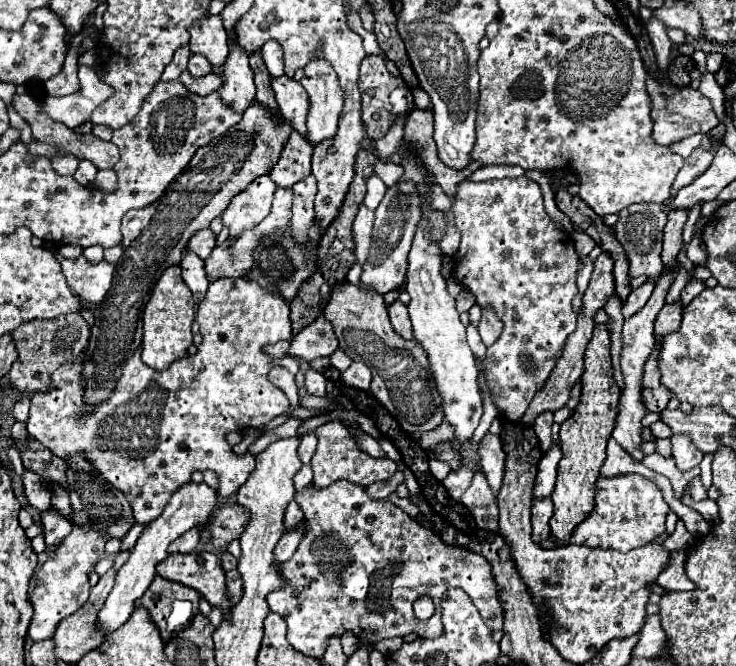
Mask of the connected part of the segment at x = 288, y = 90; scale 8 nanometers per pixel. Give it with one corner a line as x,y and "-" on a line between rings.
282,75
278,79
272,79
272,89
274,89
282,117
292,125
294,131
298,131
302,137
308,137
306,135
308,93
304,91
304,87
298,81
286,79

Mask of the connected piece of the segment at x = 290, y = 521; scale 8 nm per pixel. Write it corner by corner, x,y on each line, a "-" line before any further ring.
290,501
290,505
286,507
286,517
284,517
284,527
286,527
286,531
294,529
300,521
302,521
302,511
298,511
296,501

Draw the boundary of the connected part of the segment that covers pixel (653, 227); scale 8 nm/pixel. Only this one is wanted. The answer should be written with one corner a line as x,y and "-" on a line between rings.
634,203
618,213
614,231
616,231
620,245
624,247
626,255
628,255
630,277
638,277
644,273
648,279
656,279
662,273
660,251
662,251
662,233
664,233
664,225
666,225
664,209
666,209
666,205
658,205
658,203
650,203
650,205

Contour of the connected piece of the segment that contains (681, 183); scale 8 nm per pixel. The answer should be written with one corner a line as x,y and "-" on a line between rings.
702,147
694,149
692,155
686,159
684,167
680,169
680,173
678,173
676,179
674,179
674,185
672,185
672,189
670,189
670,199
672,199
682,187
690,185
702,171
706,171
706,169
710,167
710,163
712,163
712,157
714,157
712,149
702,149

